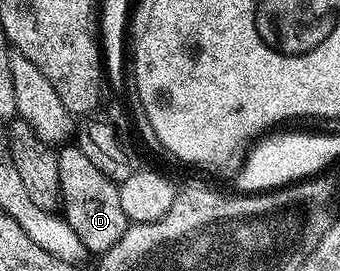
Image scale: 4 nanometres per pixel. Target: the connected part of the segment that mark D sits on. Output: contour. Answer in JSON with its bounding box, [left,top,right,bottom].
[58,147,129,255]

